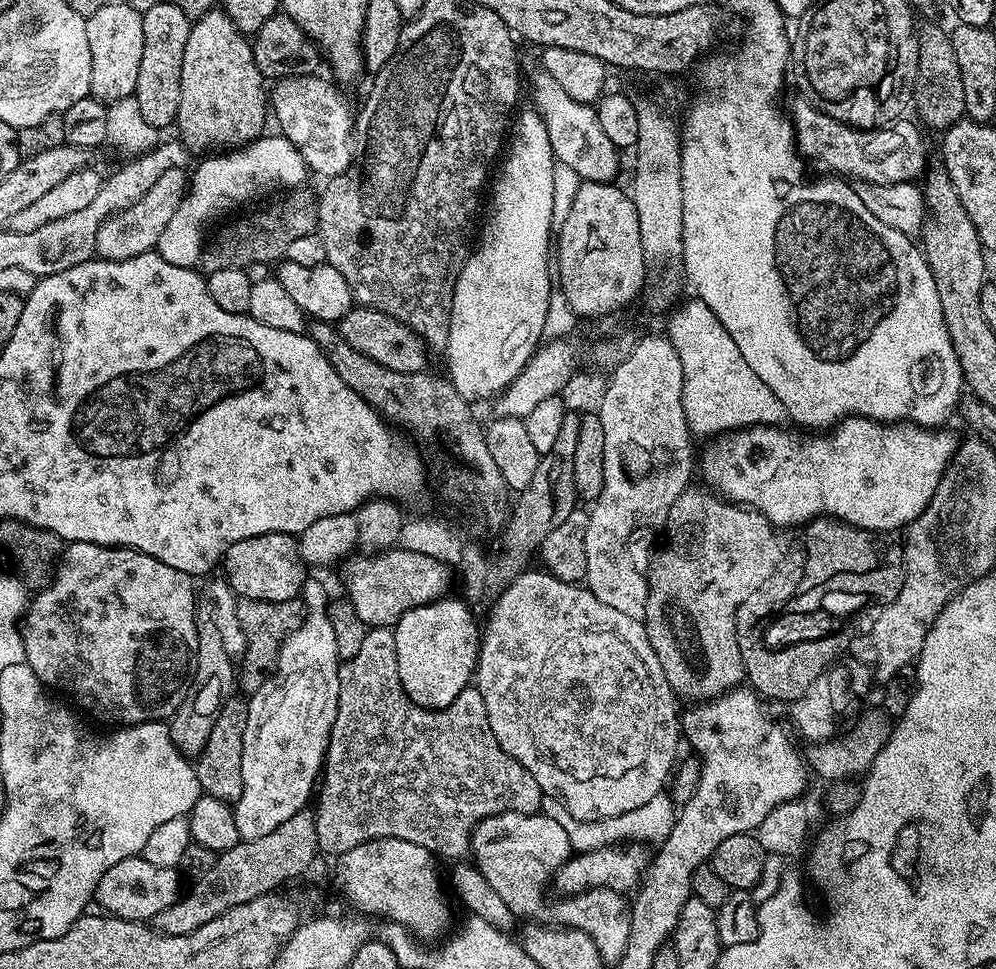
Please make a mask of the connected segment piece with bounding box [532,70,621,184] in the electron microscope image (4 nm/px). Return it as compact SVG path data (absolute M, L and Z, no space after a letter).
M537 72L532 80L532 100L536 103L533 104L535 111L544 119L546 134L550 136L552 155L559 163L570 166L570 170L574 170L574 174L578 174L581 181L593 180L603 184L615 181L615 176L620 172L621 153L603 132L595 107L574 102L574 98L570 98L570 94L566 94L566 90L562 90L562 86L558 86L558 82L554 82L548 72Z

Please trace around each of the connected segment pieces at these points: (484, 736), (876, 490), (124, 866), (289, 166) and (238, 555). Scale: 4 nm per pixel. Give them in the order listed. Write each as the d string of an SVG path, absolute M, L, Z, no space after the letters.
M369 628L362 646L354 658L343 661L340 665L340 697L338 698L338 714L334 718L334 726L330 730L330 742L328 743L328 755L324 757L322 771L322 783L318 788L318 795L314 800L316 813L316 833L320 843L319 851L333 852L333 857L338 858L346 850L354 850L367 840L378 838L402 838L406 842L418 842L426 850L430 850L437 858L449 856L449 861L460 862L469 855L472 831L476 824L486 818L503 812L521 812L530 814L539 813L542 808L542 793L538 782L534 782L534 774L522 766L506 750L500 748L498 738L494 738L494 730L490 730L490 722L486 718L486 706L482 702L480 689L469 686L450 702L445 708L423 708L418 706L408 695L402 686L402 678L398 678L398 654L396 653L396 634L392 628Z
M849 416L835 425L827 434L813 434L808 430L792 430L787 432L784 426L761 426L758 428L742 428L739 432L729 433L716 441L713 441L704 452L704 457L699 457L698 472L704 475L703 483L711 491L719 494L723 499L758 510L764 515L773 526L777 528L795 528L807 525L810 520L818 520L825 516L834 520L839 520L841 524L849 524L855 528L864 528L867 532L879 532L889 534L895 528L899 530L907 529L926 510L930 498L934 498L934 492L938 490L938 482L944 477L944 472L948 469L948 463L952 461L952 456L957 450L958 440L955 440L948 430L933 430L928 426L917 426L911 422L881 422L879 420L869 420L867 416Z
M143 855L131 856L118 862L118 866L110 866L110 870L102 874L96 887L94 900L97 905L100 903L104 907L101 909L105 913L123 920L150 922L158 914L162 914L166 906L174 906L174 902L180 900L182 895L180 874L177 869L159 868L146 862Z
M261 135L259 140L247 145L246 150L239 154L212 154L204 158L209 158L209 160L204 160L196 169L194 169L195 167L191 169L188 190L184 193L182 202L178 202L178 210L174 210L170 222L166 222L162 234L158 234L158 242L154 250L162 258L166 258L166 262L172 263L173 266L196 268L200 263L201 254L204 253L206 237L209 235L208 227L211 226L212 219L223 221L225 219L223 216L227 212L242 207L247 200L256 200L259 196L274 191L275 188L284 188L280 190L299 189L303 185L300 183L306 178L309 179L310 173L307 166L304 165L302 154L298 154L298 150L289 142L287 135L268 135Z
M258 534L258 538L246 538L242 542L234 542L230 550L226 550L222 561L223 579L235 590L237 597L245 600L261 600L262 602L286 602L295 600L303 593L306 579L306 565L300 556L300 545L296 536L278 534Z

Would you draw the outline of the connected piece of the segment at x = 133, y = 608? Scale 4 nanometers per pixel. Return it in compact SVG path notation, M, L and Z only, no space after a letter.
M73 540L65 547L60 562L56 566L56 576L51 584L47 588L39 589L31 597L22 617L24 659L34 670L34 674L38 674L38 678L43 682L45 688L55 690L57 693L65 692L69 696L67 699L77 709L85 708L90 715L112 724L108 726L131 726L144 724L147 720L167 721L178 710L180 703L188 697L192 687L192 676L196 673L196 655L198 654L196 605L198 597L196 597L195 590L192 589L192 584L194 584L193 577L187 576L182 570L174 570L174 566L166 566L166 562L158 562L158 558L154 558L150 554L142 554L133 548Z

